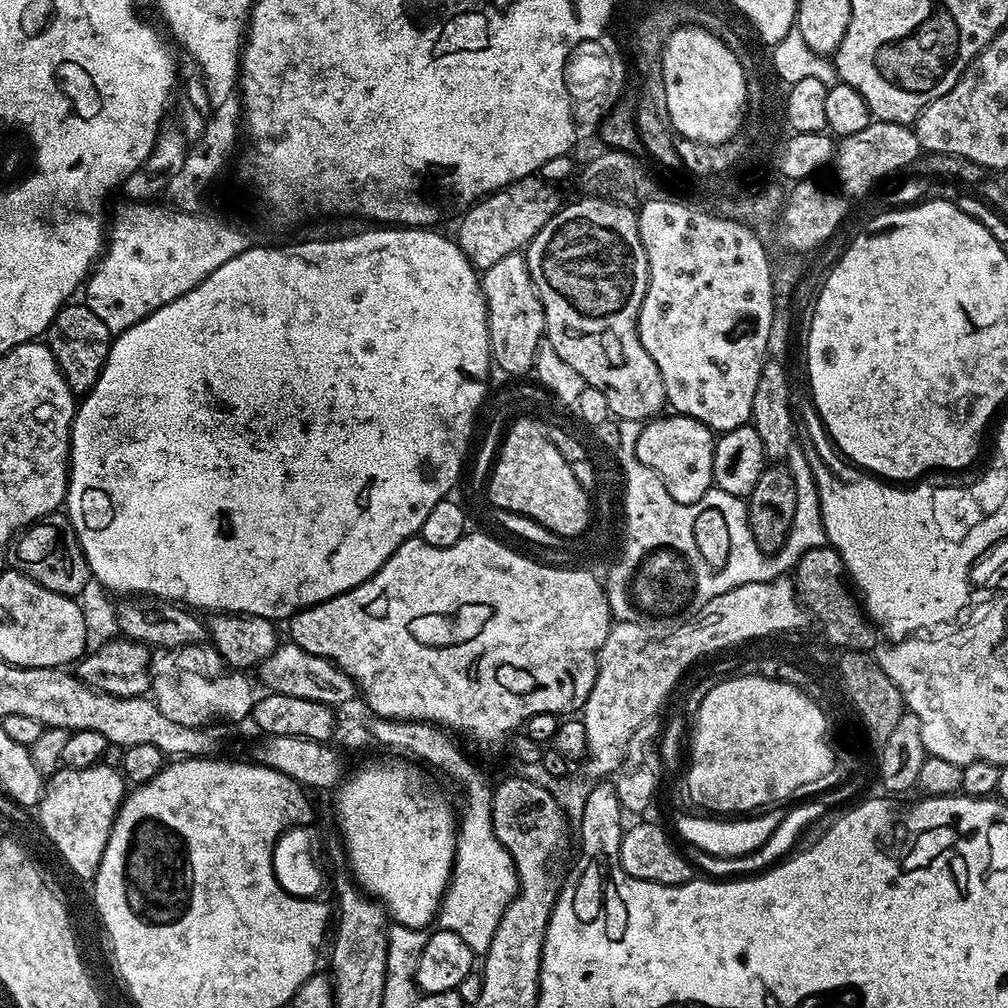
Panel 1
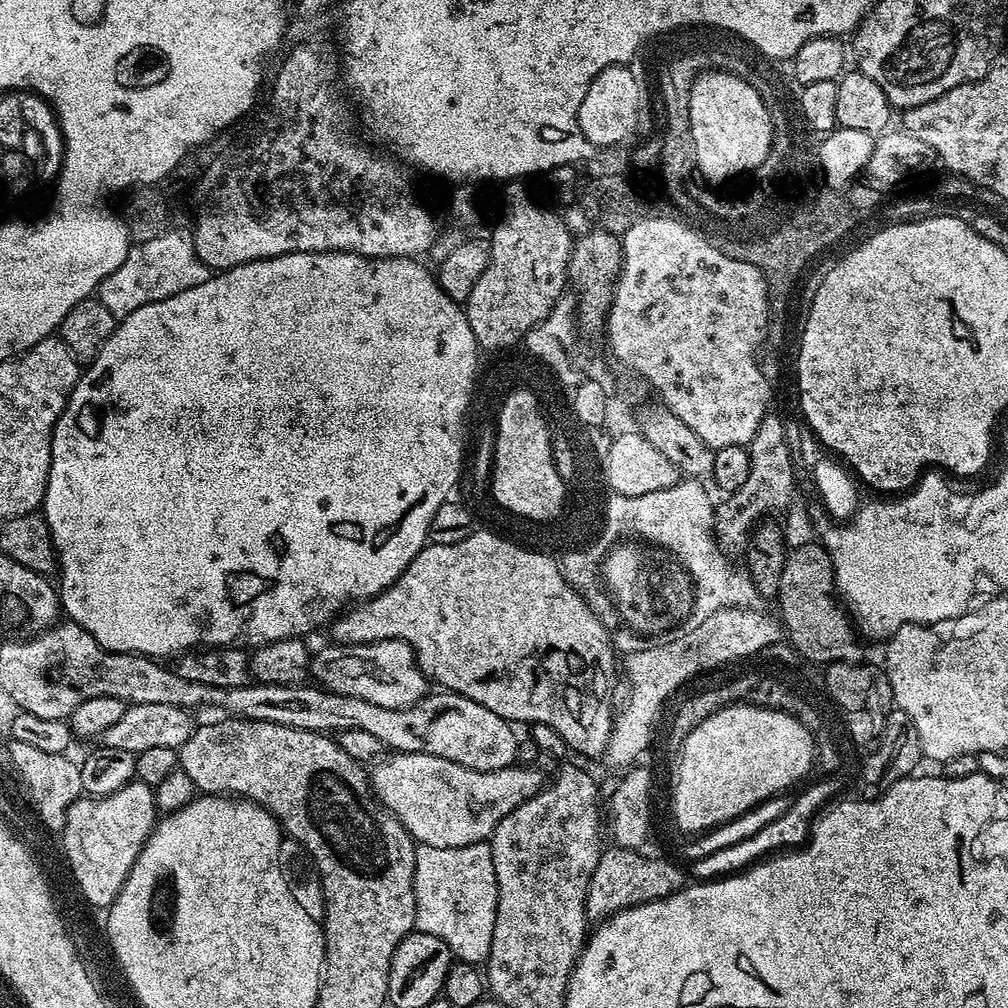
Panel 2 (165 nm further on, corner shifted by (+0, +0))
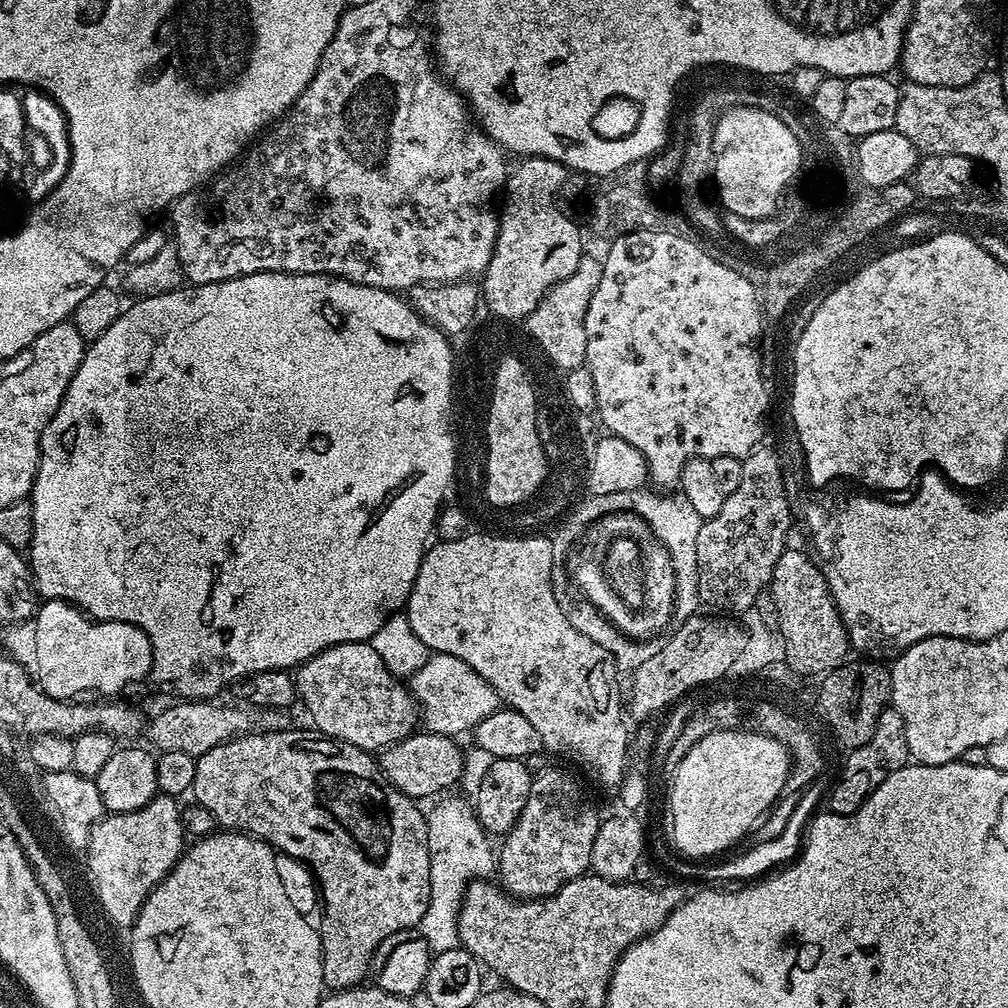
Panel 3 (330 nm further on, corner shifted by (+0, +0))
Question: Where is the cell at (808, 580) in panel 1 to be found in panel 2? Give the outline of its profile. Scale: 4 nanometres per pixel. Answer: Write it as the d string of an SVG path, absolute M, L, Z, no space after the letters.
M819 542L798 544L789 551L782 566L782 586L778 597L779 619L782 621L786 640L820 660L831 659L846 664L859 664L865 659L861 637L842 607L836 590L836 575L830 554Z

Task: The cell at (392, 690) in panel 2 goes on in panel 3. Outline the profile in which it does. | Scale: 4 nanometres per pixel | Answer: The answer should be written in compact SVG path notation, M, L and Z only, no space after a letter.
M441 652L429 655L425 664L407 677L406 687L416 700L423 727L453 738L460 738L463 732L471 733L482 718L490 718L502 704L500 695L479 674L470 670L462 658Z

